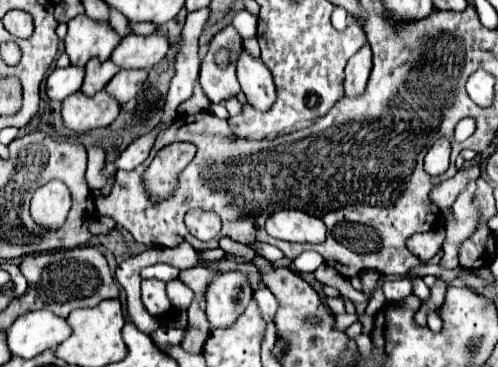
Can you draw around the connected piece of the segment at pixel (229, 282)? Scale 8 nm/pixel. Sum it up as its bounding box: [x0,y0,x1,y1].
[206,274,252,332]

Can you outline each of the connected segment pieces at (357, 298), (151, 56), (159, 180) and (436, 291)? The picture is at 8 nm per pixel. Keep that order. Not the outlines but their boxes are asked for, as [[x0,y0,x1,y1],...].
[[314,264,368,302],[110,32,170,70],[142,142,196,202],[420,278,448,318]]

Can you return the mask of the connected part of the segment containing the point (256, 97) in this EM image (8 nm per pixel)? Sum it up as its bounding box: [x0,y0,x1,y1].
[238,50,276,112]

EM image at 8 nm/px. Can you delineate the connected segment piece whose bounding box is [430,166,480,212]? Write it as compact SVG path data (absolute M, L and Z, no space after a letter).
M468 166L468 168L458 170L454 178L444 180L444 182L440 182L440 184L434 186L434 190L432 190L432 194L430 194L430 196L432 196L432 202L434 202L442 212L448 210L448 208L456 202L458 194L466 188L466 184L468 184L472 178L476 178L476 176L480 176L480 166Z

